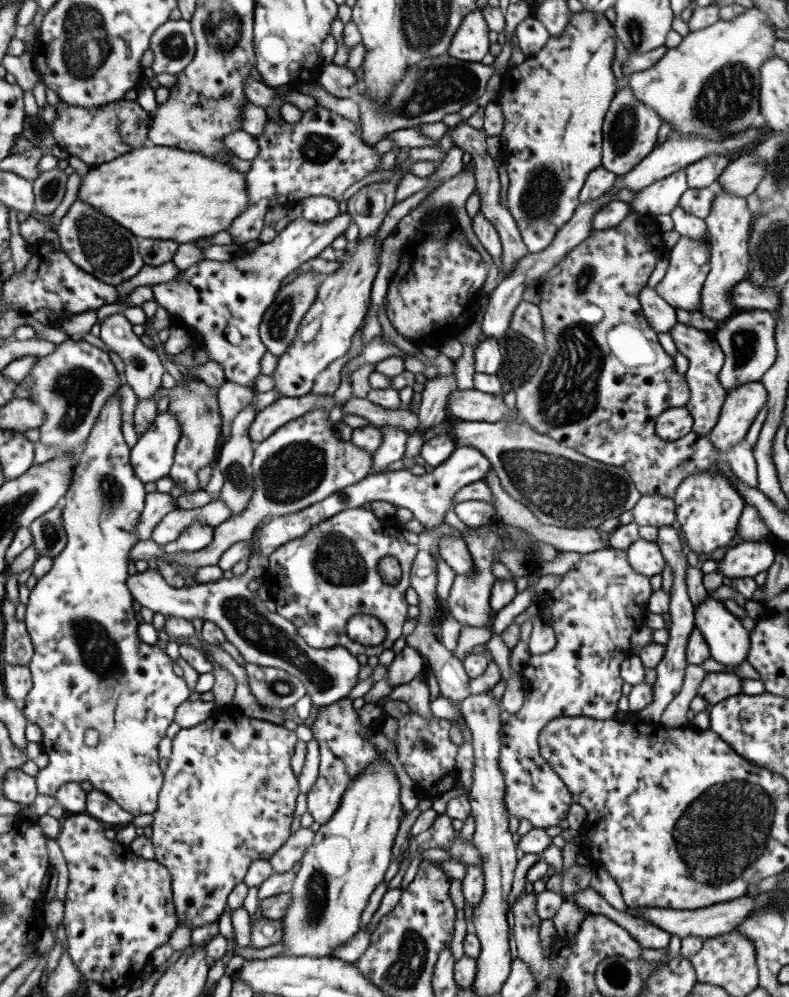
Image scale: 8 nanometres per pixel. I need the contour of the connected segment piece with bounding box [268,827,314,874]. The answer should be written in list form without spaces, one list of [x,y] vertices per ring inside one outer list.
[[[299,828],[275,851],[269,858],[269,864],[274,872],[281,874],[287,872],[297,862],[310,846],[313,840],[313,832],[307,828]]]

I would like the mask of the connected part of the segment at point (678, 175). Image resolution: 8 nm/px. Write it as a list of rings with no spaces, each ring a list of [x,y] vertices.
[[[682,168],[642,188],[628,204],[634,212],[651,212],[655,216],[669,215],[687,188],[686,171]]]

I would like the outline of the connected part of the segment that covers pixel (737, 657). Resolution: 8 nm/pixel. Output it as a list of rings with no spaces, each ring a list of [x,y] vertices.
[[[710,594],[705,595],[703,603],[693,607],[694,628],[699,630],[708,644],[710,658],[713,658],[719,664],[723,664],[723,666],[733,668],[733,666],[737,666],[743,660],[746,660],[750,638],[747,630],[744,630],[741,626],[740,620],[724,608],[724,605],[721,604],[722,601],[725,600],[714,600],[710,597]]]

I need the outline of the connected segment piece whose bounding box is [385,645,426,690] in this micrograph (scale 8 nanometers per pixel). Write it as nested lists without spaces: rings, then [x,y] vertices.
[[[405,645],[386,668],[385,679],[391,690],[397,685],[407,684],[426,666],[424,658],[410,646]]]

